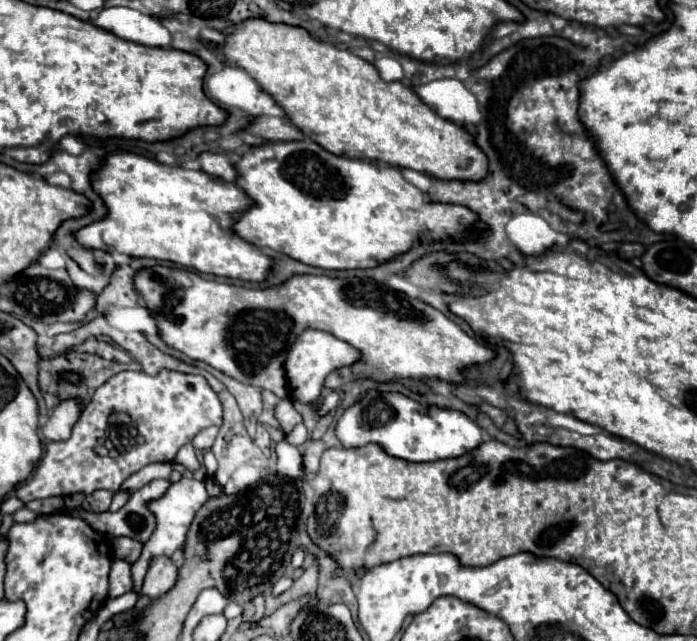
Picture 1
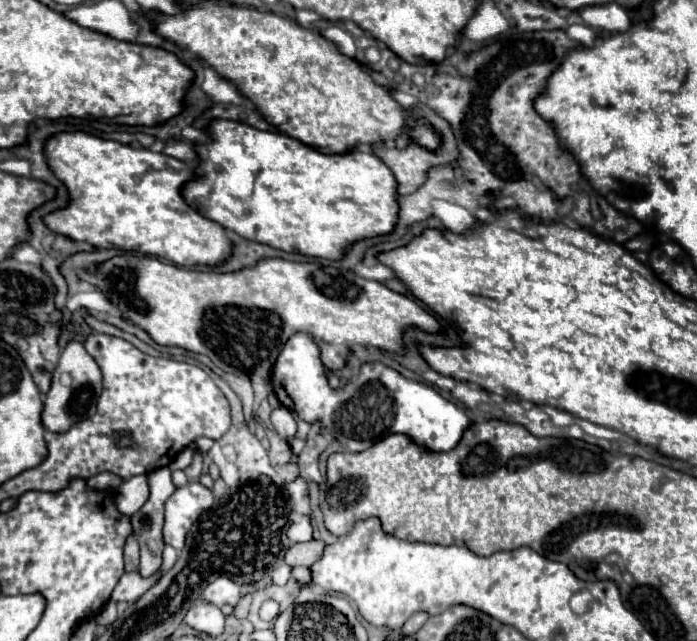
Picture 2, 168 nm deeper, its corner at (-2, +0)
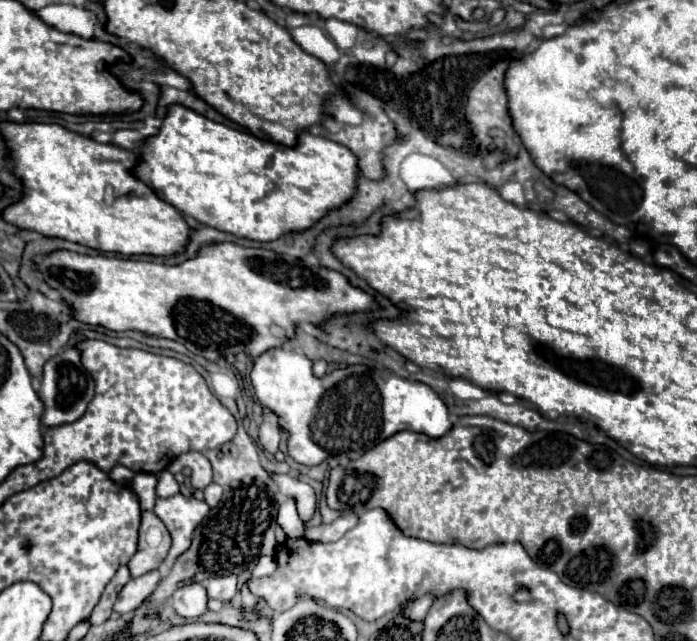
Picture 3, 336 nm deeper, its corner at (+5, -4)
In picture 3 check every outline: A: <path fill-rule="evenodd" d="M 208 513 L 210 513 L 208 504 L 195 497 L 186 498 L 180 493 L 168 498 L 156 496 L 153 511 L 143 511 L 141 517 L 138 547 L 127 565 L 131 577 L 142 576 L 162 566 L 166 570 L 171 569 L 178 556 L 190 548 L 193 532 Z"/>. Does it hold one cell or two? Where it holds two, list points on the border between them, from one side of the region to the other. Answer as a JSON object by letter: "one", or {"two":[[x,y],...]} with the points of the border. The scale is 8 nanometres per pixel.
{"A":{"two":[[153,511],[167,529],[170,537],[170,546],[162,561],[163,565]]}}

